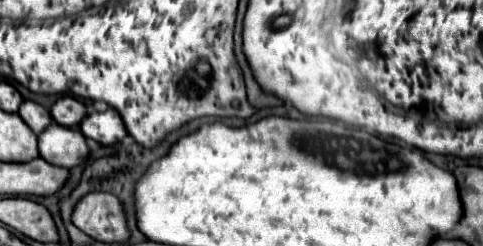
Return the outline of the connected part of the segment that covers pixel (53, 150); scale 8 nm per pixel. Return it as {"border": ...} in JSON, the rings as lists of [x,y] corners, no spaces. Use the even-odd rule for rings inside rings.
{"border":[[[53,122],[41,136],[39,136],[39,152],[49,164],[75,168],[89,156],[89,146],[79,128],[65,128]]]}

